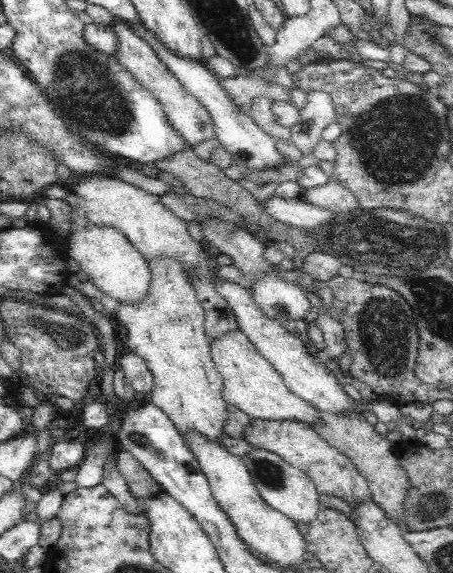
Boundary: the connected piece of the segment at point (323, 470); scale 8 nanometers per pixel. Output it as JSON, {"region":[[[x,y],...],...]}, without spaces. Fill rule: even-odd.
{"region":[[[255,419],[249,427],[246,427],[244,440],[253,447],[278,454],[289,465],[303,470],[315,484],[319,494],[337,496],[347,502],[350,507],[355,502],[372,500],[367,480],[356,470],[350,458],[330,446],[311,426],[305,425],[305,422]]]}

